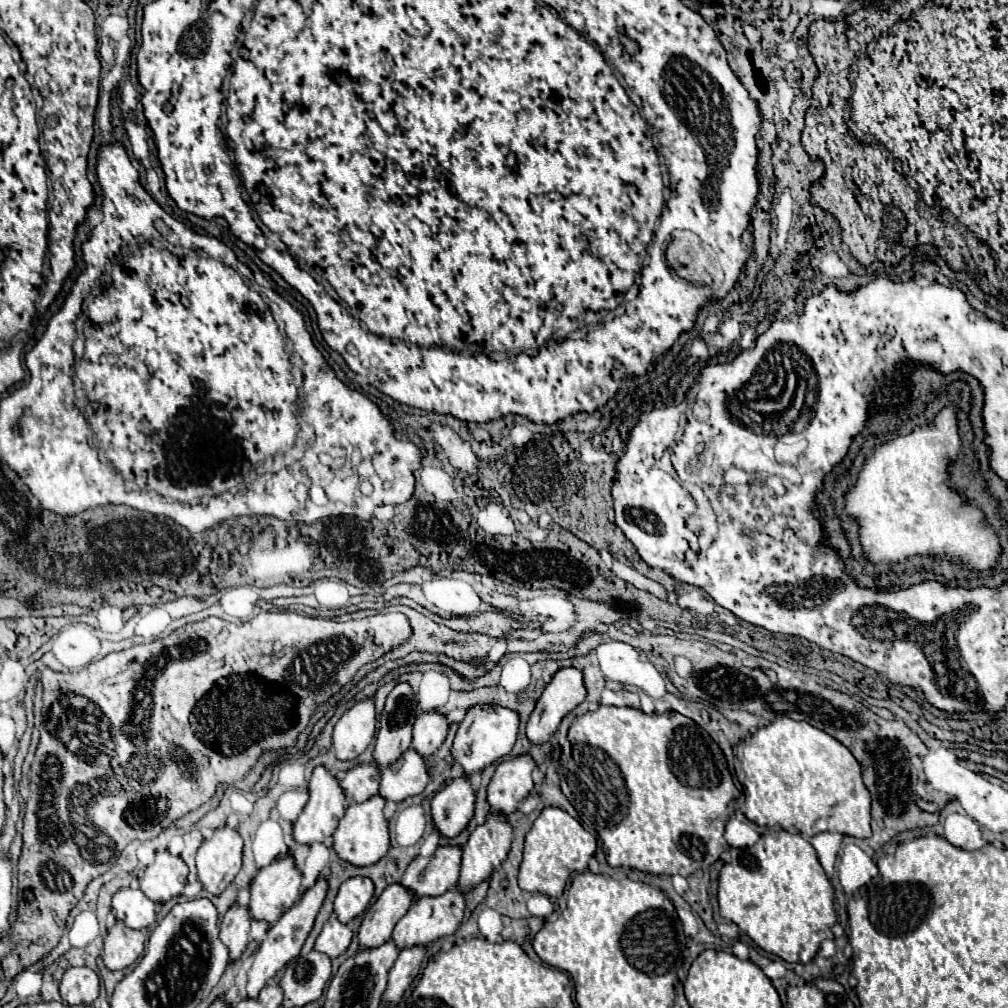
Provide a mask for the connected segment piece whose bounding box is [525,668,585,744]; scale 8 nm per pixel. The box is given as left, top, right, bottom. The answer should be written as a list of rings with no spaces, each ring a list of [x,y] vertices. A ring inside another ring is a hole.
[[[577,668],[559,670],[539,698],[529,722],[527,738],[531,744],[543,744],[559,728],[561,720],[585,700],[583,676]]]

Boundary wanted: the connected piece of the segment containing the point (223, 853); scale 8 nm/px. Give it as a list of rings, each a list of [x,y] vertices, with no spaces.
[[[219,828],[197,852],[197,878],[211,896],[219,896],[241,870],[243,840],[233,828]]]

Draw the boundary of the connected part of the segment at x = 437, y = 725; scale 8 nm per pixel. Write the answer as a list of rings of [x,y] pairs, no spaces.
[[[437,712],[419,714],[415,724],[413,724],[413,742],[411,742],[411,748],[419,756],[423,756],[427,760],[443,744],[445,736],[447,736],[447,730],[449,730],[449,726],[447,726],[445,716],[437,714]]]

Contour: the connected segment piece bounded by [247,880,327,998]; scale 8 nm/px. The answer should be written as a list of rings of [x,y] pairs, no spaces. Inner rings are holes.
[[[317,880],[317,882],[313,884],[313,888],[311,888],[309,892],[305,892],[305,894],[299,898],[299,902],[297,902],[289,912],[285,912],[285,914],[269,928],[267,938],[265,938],[265,940],[261,942],[261,946],[257,948],[255,958],[253,958],[253,966],[251,966],[249,972],[247,972],[247,998],[259,996],[261,988],[267,986],[267,982],[269,982],[271,978],[275,978],[275,974],[277,974],[279,970],[283,970],[289,960],[293,960],[293,958],[299,956],[301,946],[305,944],[305,938],[307,938],[307,934],[309,934],[311,928],[313,928],[315,916],[317,916],[321,904],[323,904],[325,894],[327,894],[327,882],[325,882],[325,880]]]

